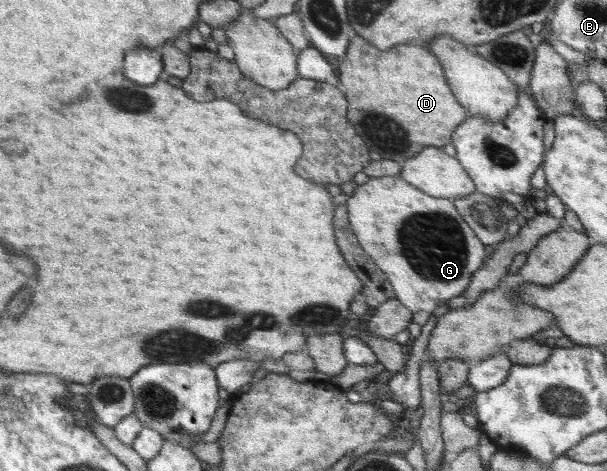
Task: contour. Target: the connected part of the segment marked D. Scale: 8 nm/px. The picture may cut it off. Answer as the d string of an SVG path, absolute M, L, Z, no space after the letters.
M356 35L350 39L347 51L338 59L341 60L338 79L348 96L349 119L353 127L357 127L357 131L361 131L365 139L369 139L369 147L378 152L382 159L403 164L429 145L443 148L444 145L452 143L452 135L459 129L460 123L469 117L468 110L453 97L449 85L445 83L440 58L423 44L401 45L391 50L381 50Z

